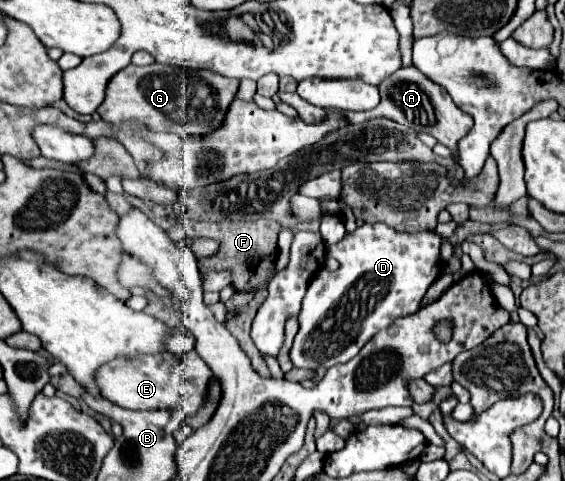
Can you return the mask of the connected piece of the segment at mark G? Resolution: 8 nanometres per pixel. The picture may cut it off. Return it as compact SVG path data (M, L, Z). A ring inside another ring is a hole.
M150 64L150 66L126 66L116 72L106 84L106 98L98 108L102 120L116 126L118 140L126 146L126 150L134 156L136 166L146 160L160 158L160 152L148 144L146 140L132 134L128 128L130 120L138 120L150 130L158 132L174 132L180 136L206 134L220 126L234 94L238 90L238 82L230 78L222 78L208 70L182 70L166 64Z

